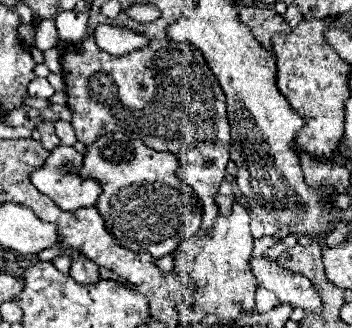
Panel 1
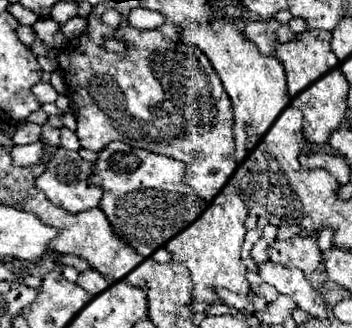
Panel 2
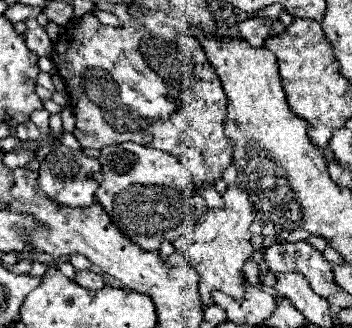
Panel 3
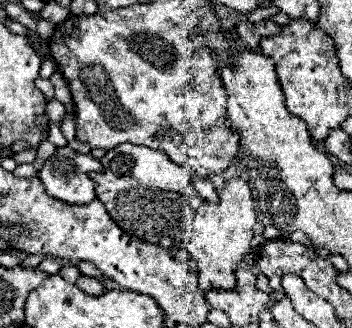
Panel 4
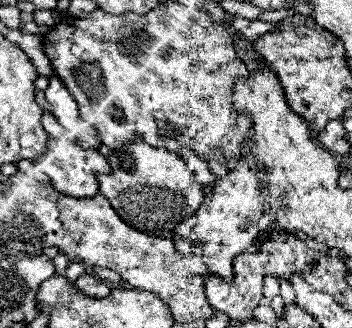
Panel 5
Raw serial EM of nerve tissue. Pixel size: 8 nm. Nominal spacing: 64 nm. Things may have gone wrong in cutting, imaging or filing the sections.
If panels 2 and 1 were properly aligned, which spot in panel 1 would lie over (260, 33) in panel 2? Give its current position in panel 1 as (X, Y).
(254, 25)

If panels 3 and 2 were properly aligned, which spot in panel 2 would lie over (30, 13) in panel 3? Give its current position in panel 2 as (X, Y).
(33, 16)

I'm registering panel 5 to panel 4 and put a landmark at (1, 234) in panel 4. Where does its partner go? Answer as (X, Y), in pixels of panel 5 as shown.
(3, 229)

